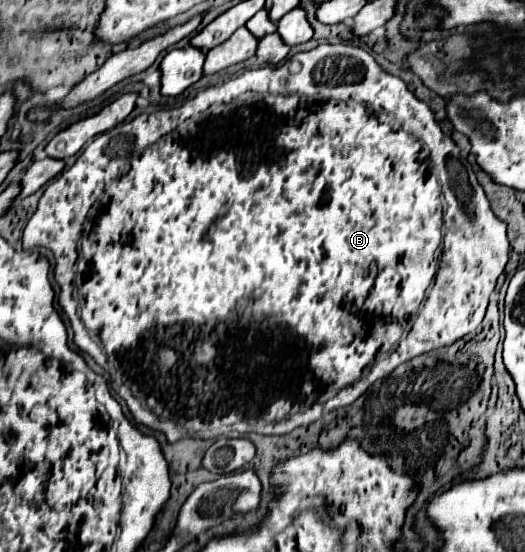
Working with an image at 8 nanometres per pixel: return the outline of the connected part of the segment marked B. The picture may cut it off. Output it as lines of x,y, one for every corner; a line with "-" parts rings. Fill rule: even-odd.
321,44
321,46
317,46
317,48
309,50
309,52
293,54
281,66
263,66
263,68
247,70
245,74
241,74
241,76
231,80
231,90
227,90
227,82
225,82
223,86
213,86
213,88
207,88
207,90
199,92
195,98
187,100
185,104
178,108
163,107
153,113
142,113
139,116
135,116
131,122
119,124
119,126
99,134
97,138
93,138
93,142
83,150
83,154
77,158
77,162
69,170
61,172
59,178
55,178
55,180
51,180
47,184
47,188
45,188
41,200
39,200
37,212
29,218
29,222
25,226
25,232
23,232
23,248
33,248
33,246
51,248
53,254
55,254
55,260
57,260
55,278
57,278
57,284
61,286
59,304
65,310
65,314
69,316
69,322
71,322
71,328
73,328
73,334
75,334
73,342
81,350
89,352
93,356
93,360
97,364
101,364
103,370
109,372
111,382
113,382
113,390
127,402
133,418
137,422
143,422
145,426
149,426
153,430
161,430
167,436
169,442
177,442
181,438
221,438
221,436
247,434
247,432
289,434
299,426
309,426
309,424
317,422
319,418
323,418
331,410
337,410
341,406
349,406
373,382
377,382
379,378
385,378
387,374
391,374
399,364
403,364
403,362
407,362
407,360
411,360
411,358
415,358
419,354
425,354
429,350
435,350
435,348
441,348
441,346
449,346
455,340
463,338
465,334
473,332
481,324
481,320
485,316
485,310
487,310
487,304
489,304
489,294
493,292
493,288
497,284
497,278
501,276
501,272
503,272
503,268
505,268
505,264
509,260
507,258
507,254
509,254
507,224
503,220
499,220
493,214
493,210
489,208
489,200
487,200
481,184
477,182
473,166
461,156
459,146
453,142
453,138
443,134
443,130
437,124
431,108
425,102
417,100
415,94
407,88
407,84
401,78
397,78
393,74
387,74
373,60
371,54
367,54
361,48
347,46
347,44
335,44
335,46
333,44
-
81,230
83,230
83,236
81,236
81,248
79,248
79,258
77,258
75,246
77,246
-
75,258
77,258
77,276
75,276
75,300
73,300
73,264
75,264
-
165,350
173,350
177,360
165,360
-
281,398
293,404
291,406
293,414
269,414
271,406

